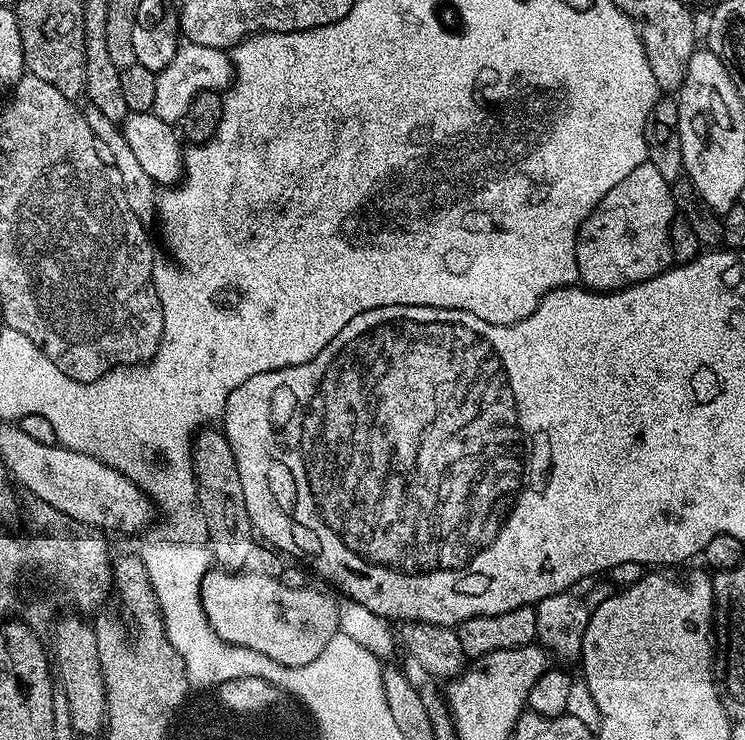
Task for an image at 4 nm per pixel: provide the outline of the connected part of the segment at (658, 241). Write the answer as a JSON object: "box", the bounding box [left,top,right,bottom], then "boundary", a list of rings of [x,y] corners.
{"box":[576,162,677,292],"boundary":[[[646,162],[630,170],[630,174],[626,174],[626,178],[622,178],[622,182],[618,182],[618,186],[614,186],[614,190],[610,190],[610,194],[606,194],[598,202],[598,206],[584,219],[576,234],[579,283],[593,292],[616,292],[619,288],[629,288],[638,282],[661,276],[674,264],[668,225],[672,223],[677,212],[676,204],[672,200],[671,183],[662,178],[662,174],[658,174],[652,164]]]}

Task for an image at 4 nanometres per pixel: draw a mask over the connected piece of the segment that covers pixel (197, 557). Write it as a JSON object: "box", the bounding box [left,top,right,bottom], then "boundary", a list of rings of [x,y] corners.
{"box":[138,542,276,684],"boundary":[[[148,542],[138,550],[139,558],[146,566],[151,588],[158,598],[164,629],[170,632],[174,646],[184,654],[190,668],[190,678],[196,684],[210,684],[234,676],[264,676],[264,664],[276,664],[273,659],[249,648],[225,643],[209,625],[201,604],[201,586],[214,561],[209,547],[200,544]]]}

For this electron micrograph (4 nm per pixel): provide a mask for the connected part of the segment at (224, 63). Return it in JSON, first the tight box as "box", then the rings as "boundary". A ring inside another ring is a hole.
{"box":[152,42,234,126],"boundary":[[[191,42],[181,43],[179,50],[162,71],[156,73],[154,86],[154,106],[152,112],[162,122],[173,126],[179,125],[185,114],[190,110],[194,98],[203,92],[223,93],[234,79],[234,69],[229,53],[222,48],[198,46]]]}

